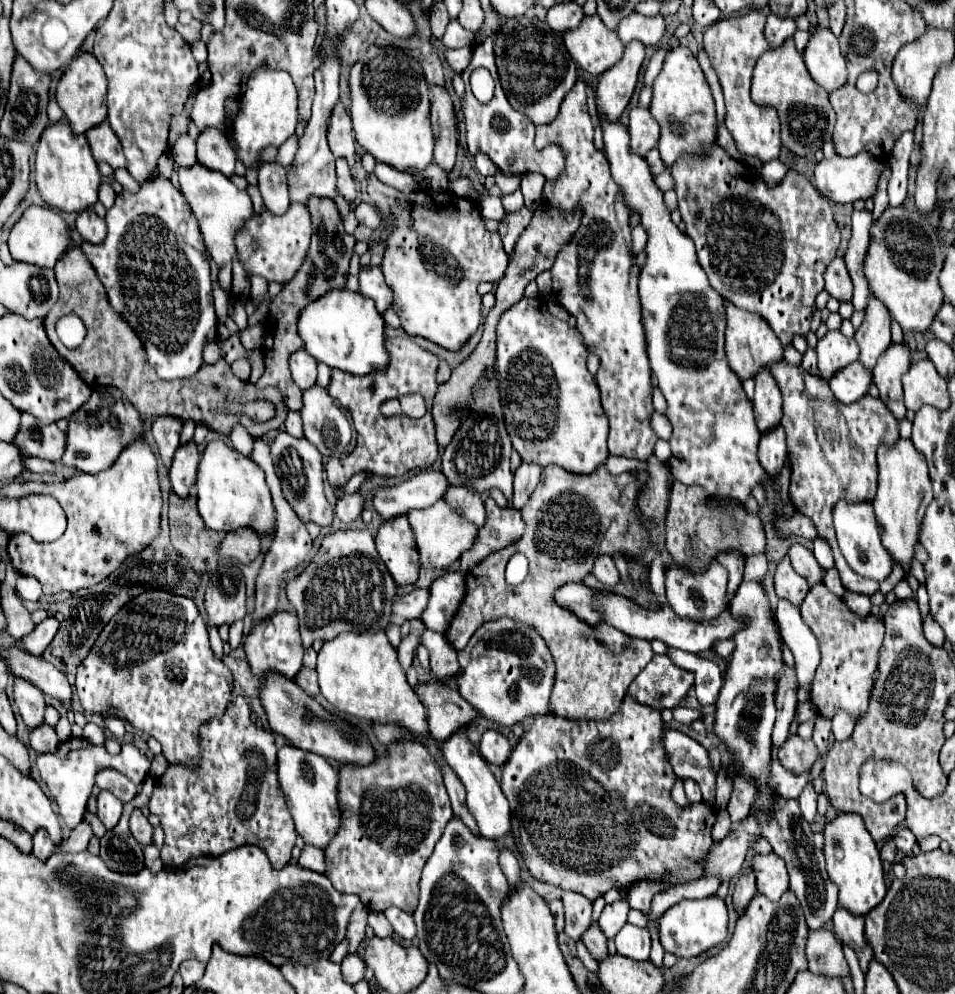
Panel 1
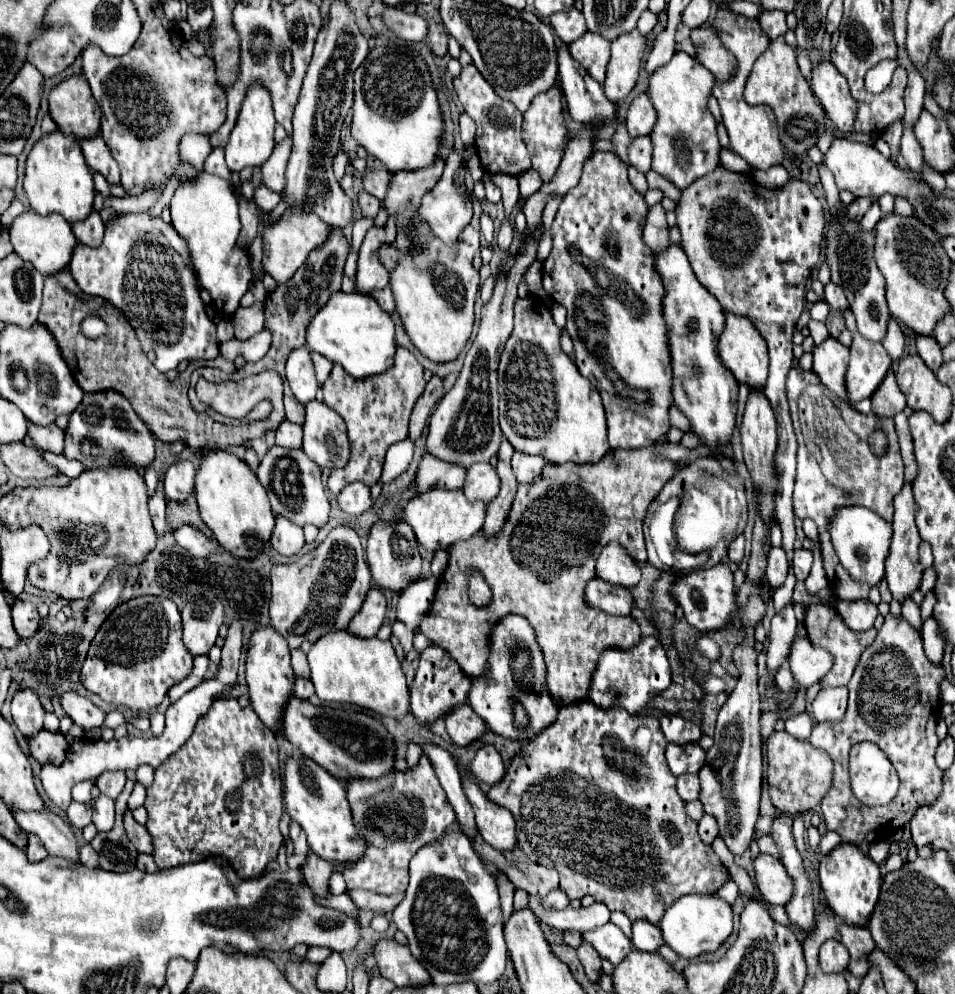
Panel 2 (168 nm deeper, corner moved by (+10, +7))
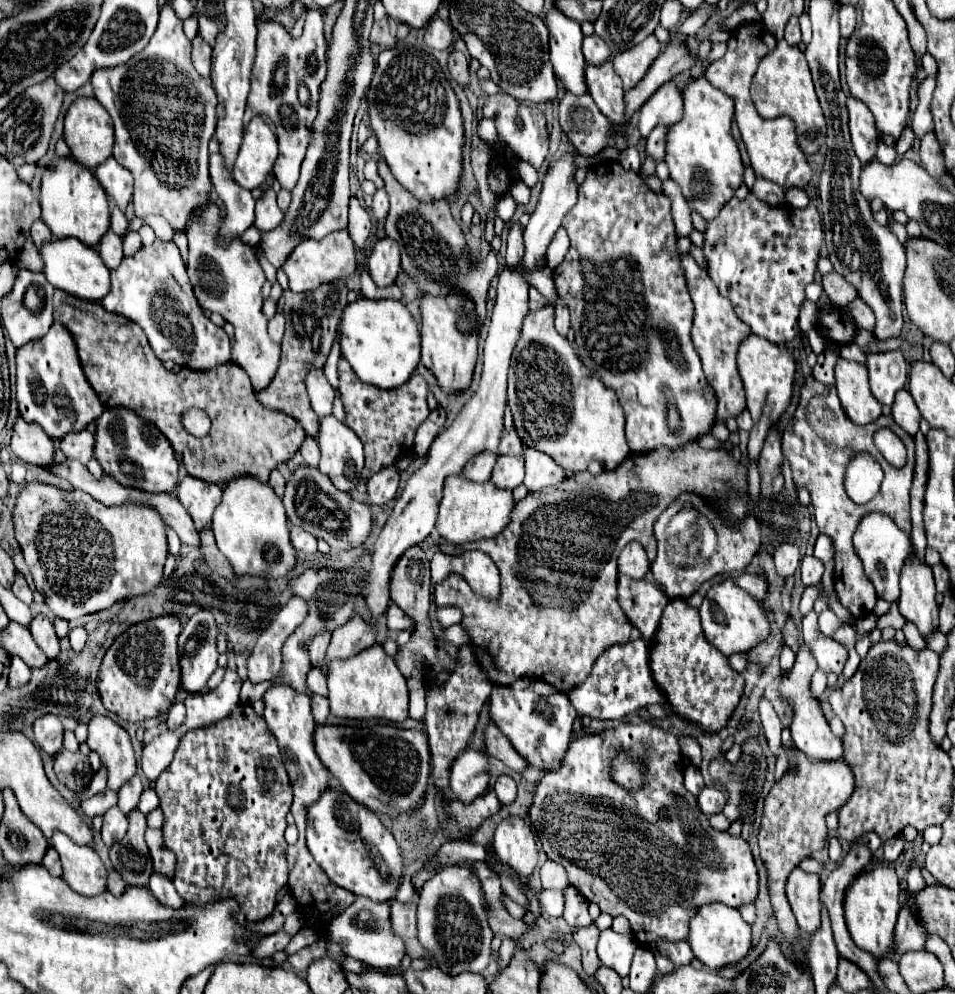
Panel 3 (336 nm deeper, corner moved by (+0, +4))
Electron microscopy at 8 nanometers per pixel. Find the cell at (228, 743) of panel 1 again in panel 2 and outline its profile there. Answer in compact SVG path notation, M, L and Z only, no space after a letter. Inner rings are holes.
M228 698L228 700L216 700L212 704L212 708L204 714L204 718L200 718L196 722L196 728L192 732L192 736L186 740L186 744L174 752L172 756L168 756L168 760L164 760L164 764L160 764L160 768L156 768L154 772L154 784L148 788L146 792L146 802L144 808L148 810L148 822L146 828L152 836L152 844L154 844L154 862L160 870L172 868L172 866L180 866L186 862L196 862L196 860L204 860L208 856L224 856L230 860L232 866L236 866L234 870L240 876L246 878L254 878L260 876L266 870L266 864L276 858L280 844L284 842L284 836L280 834L280 818L282 818L282 778L280 778L280 762L278 762L278 744L274 738L274 732L270 728L266 728L262 724L262 720L256 716L256 712L248 706L248 708L240 708L236 698Z

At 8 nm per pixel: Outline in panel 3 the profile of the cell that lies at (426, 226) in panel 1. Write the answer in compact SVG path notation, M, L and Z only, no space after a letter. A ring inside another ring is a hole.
M458 293L446 297L422 297L422 365L436 377L440 389L446 395L456 395L466 391L472 383L474 367L478 361L478 317L474 303Z

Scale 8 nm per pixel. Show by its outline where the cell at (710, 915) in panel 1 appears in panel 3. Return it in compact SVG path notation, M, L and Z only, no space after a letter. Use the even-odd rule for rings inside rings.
M712 903L700 907L700 911L692 917L690 921L690 935L688 943L696 955L710 971L728 967L744 959L752 947L752 929L750 925L742 919L738 909L732 909L722 903Z

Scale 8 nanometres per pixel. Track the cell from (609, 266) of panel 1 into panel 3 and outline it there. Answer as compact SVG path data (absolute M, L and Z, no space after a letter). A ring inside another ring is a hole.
M617 162L601 164L592 170L590 169L579 187L576 205L566 214L566 227L578 227L578 229L586 229L592 233L568 233L570 249L568 249L564 261L554 269L554 283L556 283L558 297L564 299L570 307L570 327L574 329L574 335L576 335L578 357L592 373L596 373L610 389L616 391L620 405L626 413L626 439L628 439L632 453L650 453L650 451L656 451L660 447L666 447L672 451L682 449L688 443L694 443L698 437L710 433L710 429L716 423L714 391L704 377L700 357L698 357L698 353L692 345L692 339L690 339L694 309L692 309L692 299L686 291L686 275L682 275L682 267L680 267L680 251L676 247L678 235L676 235L672 213L670 213L672 201L662 191L654 193L650 187L648 187L648 193L644 193L644 191L646 191L646 185L644 185L642 177L634 171L624 171Z

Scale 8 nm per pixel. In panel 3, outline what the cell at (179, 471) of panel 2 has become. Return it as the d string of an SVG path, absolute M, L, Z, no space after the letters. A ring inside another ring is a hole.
M186 475L178 485L178 499L188 509L198 533L210 527L212 513L222 501L222 489L216 483L206 483L202 479Z

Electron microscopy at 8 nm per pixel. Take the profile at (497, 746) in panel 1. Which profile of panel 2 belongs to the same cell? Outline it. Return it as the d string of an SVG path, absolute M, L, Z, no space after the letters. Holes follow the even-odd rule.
M492 744L480 746L474 762L470 762L470 772L486 784L496 784L504 776L504 762Z

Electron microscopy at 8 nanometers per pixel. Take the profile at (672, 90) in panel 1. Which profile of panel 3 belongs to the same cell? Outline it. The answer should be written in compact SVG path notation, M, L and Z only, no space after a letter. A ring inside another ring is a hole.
M704 77L692 79L682 97L684 117L670 127L664 161L670 177L682 187L682 195L690 209L700 213L704 221L710 221L718 215L722 203L728 203L734 197L734 191L744 181L740 149L732 137L734 101L720 89L714 89Z

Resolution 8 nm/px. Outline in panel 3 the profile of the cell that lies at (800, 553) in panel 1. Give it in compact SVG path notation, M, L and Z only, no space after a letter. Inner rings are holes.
M810 555L810 557L802 559L800 571L802 571L802 583L804 583L804 587L810 587L810 585L820 583L822 573L824 573L824 565L822 565L820 559L816 559L816 557Z

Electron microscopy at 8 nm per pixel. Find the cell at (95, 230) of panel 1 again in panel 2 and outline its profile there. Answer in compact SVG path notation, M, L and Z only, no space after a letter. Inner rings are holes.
M92 210L92 212L88 214L88 218L84 218L84 220L72 224L72 232L74 232L74 236L76 236L78 242L96 248L96 244L100 246L100 242L102 242L104 222L102 222L100 214L98 214L96 210Z

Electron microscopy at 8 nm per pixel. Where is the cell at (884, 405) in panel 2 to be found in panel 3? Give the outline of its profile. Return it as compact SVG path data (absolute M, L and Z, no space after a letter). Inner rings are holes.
M902 389L896 393L894 405L892 405L892 417L894 421L908 433L908 435L916 435L918 433L918 423L920 423L920 413L918 407L912 399L912 395Z

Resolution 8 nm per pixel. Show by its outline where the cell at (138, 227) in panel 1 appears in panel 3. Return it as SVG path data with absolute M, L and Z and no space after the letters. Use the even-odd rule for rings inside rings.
M156 239L134 257L124 257L122 265L112 271L112 289L106 299L102 299L102 307L138 323L160 361L170 359L194 371L208 371L230 361L230 339L224 329L216 327L204 315L202 307L198 307L186 267L174 243Z

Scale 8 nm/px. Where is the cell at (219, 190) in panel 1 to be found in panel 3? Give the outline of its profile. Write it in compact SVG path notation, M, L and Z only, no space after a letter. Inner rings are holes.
M212 203L194 213L192 223L186 229L190 243L188 257L188 277L194 287L194 295L202 309L220 313L234 327L232 343L232 361L248 373L254 391L262 391L270 385L280 363L280 345L274 343L266 331L268 319L262 313L262 285L266 275L254 255L254 249L244 245L240 239L234 239L228 247L216 245L218 229L222 225L220 209Z

